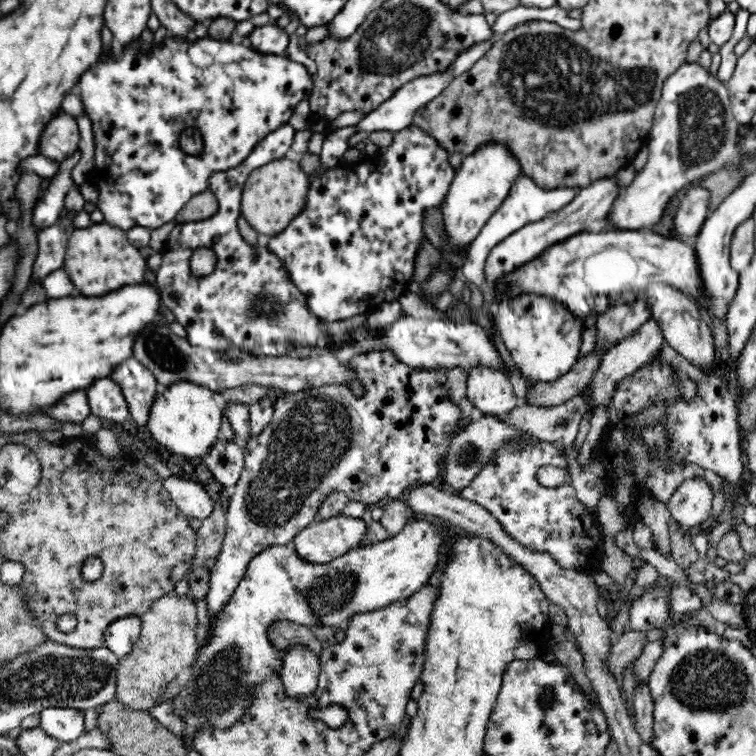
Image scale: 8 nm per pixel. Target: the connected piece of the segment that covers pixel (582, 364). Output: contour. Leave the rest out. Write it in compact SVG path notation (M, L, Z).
M600 347L594 348L586 356L579 358L571 371L560 376L554 382L537 381L534 387L528 387L527 404L537 407L553 407L574 398L592 382L604 354L607 350Z

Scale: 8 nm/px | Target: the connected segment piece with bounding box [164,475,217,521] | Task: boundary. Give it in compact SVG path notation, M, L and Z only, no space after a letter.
M174 475L164 479L164 487L170 493L171 500L177 508L191 520L204 519L211 516L217 503L202 485L184 480Z

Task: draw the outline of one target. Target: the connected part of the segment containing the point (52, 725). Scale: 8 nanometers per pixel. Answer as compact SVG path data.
M46 708L39 714L39 727L61 743L76 740L84 732L84 712L81 710Z

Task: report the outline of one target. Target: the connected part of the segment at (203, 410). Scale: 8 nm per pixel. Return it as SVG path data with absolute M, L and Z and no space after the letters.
M177 382L165 390L163 387L159 387L159 395L152 404L147 428L160 444L169 448L173 453L188 458L205 456L207 452L210 452L210 448L214 446L216 440L221 437L220 426L225 404L226 401L220 393L212 392L209 388L192 384L192 382Z

